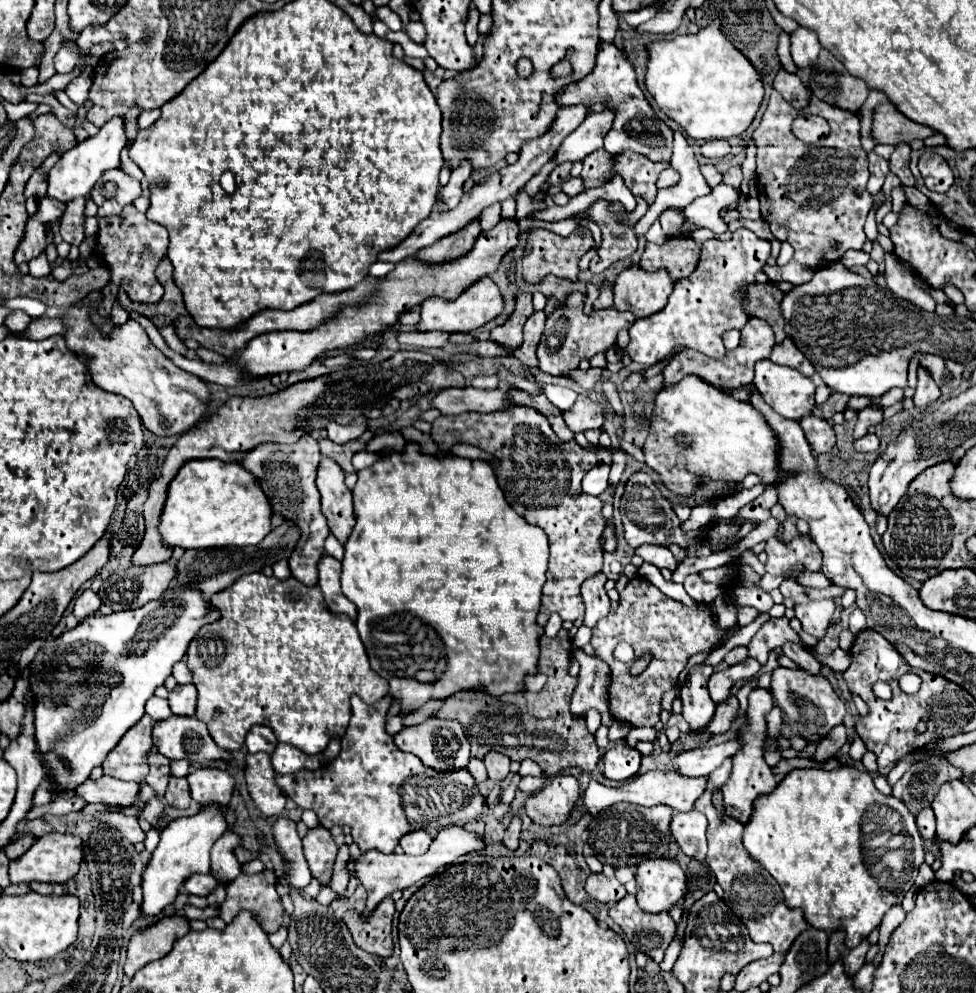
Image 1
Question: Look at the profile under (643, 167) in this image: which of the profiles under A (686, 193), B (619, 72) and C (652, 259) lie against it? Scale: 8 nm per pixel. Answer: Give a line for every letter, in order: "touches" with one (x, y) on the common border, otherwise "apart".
A: touches (655, 198)
B: touches (641, 155)
C: apart

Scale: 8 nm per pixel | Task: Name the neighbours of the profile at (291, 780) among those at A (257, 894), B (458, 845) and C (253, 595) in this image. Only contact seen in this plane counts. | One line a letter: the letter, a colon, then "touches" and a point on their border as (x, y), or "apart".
A: apart
B: touches (378, 851)
C: touches (364, 702)

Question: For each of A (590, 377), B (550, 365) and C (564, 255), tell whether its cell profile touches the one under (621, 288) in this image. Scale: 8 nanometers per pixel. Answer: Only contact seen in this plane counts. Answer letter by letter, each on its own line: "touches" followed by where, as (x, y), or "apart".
A: apart
B: touches (624, 312)
C: apart

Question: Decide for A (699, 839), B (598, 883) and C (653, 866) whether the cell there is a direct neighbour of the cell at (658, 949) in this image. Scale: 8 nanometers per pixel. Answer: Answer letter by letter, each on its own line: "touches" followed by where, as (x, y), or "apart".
A: apart
B: touches (619, 900)
C: touches (647, 911)

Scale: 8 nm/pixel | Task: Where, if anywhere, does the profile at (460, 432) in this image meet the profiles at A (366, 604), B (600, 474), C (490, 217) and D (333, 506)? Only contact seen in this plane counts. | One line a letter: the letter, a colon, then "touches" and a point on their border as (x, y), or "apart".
A: touches (527, 523)
B: touches (581, 482)
C: apart
D: apart

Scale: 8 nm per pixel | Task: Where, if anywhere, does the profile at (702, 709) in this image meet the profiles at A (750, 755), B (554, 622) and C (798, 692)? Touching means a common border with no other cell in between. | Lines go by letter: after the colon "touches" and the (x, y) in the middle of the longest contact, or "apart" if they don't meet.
A: apart
B: apart
C: apart

